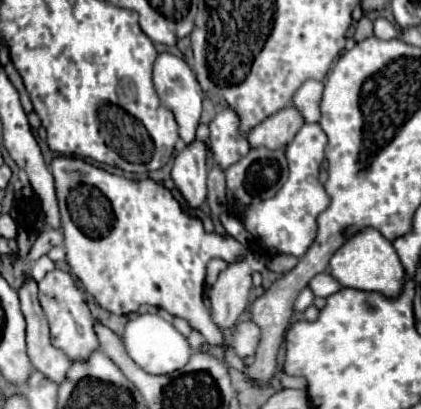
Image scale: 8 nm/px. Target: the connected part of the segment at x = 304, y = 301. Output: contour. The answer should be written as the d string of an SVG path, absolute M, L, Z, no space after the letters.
M307 286L307 288L303 288L303 292L299 292L299 296L297 296L297 300L295 300L295 310L299 310L299 312L303 312L307 306L311 306L313 304L313 292L311 292L311 288Z

